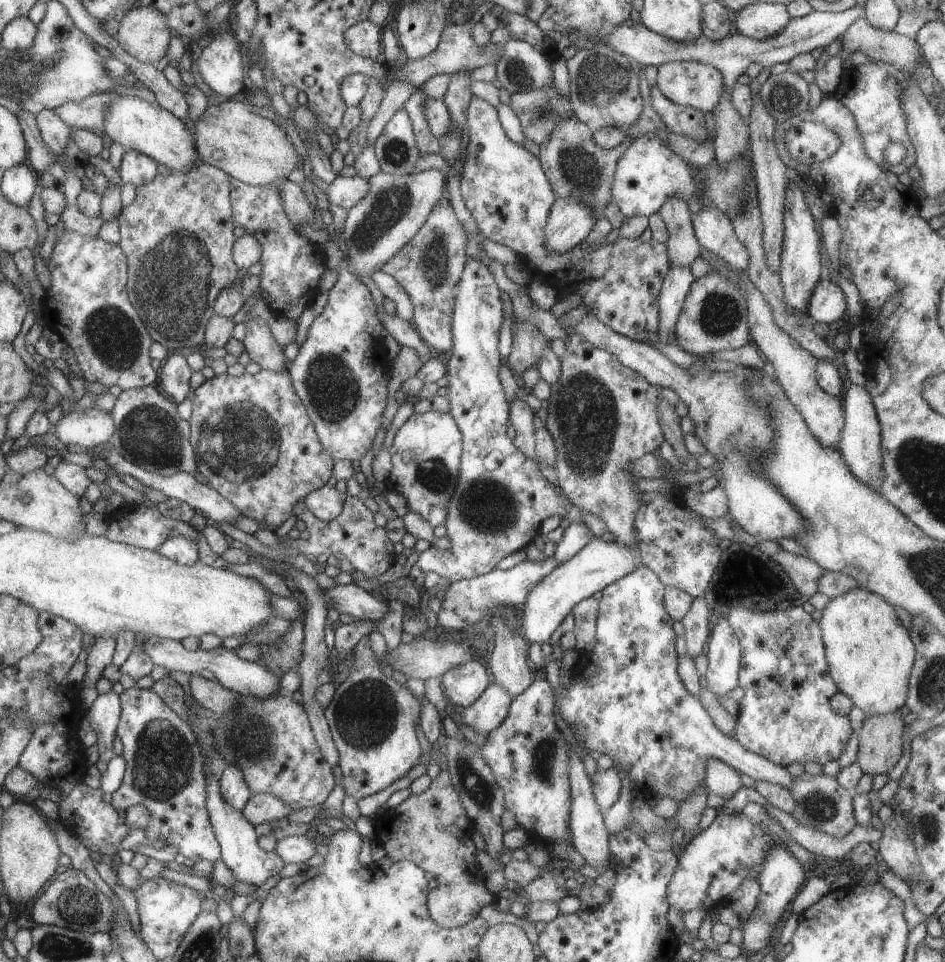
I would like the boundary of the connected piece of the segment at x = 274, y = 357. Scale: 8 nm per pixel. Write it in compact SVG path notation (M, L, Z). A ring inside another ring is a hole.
M256 318L245 323L247 333L244 338L246 352L252 362L260 364L260 368L281 373L285 368L287 358L283 346L275 339L266 320Z

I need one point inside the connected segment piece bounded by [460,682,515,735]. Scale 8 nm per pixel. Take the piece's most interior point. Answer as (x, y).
(491, 709)

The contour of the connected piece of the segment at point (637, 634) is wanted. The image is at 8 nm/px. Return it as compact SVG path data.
M642 564L642 565L640 565L640 566L639 566L639 567L638 567L638 568L637 568L637 569L636 569L636 570L635 570L635 571L634 571L634 572L633 572L633 573L630 573L630 574L628 574L628 575L626 575L626 576L625 576L625 577L622 577L622 578L621 578L621 579L620 579L620 580L619 580L619 581L616 581L616 582L615 582L615 583L612 583L612 584L609 584L609 585L608 585L608 586L607 586L607 587L606 587L606 588L604 588L604 590L603 590L603 596L602 596L602 598L601 598L601 600L600 600L600 601L599 601L599 613L598 613L598 616L597 616L597 641L596 641L596 644L595 644L595 645L594 645L594 646L593 646L593 649L592 649L592 652L591 652L591 653L590 653L590 654L580 654L580 655L579 655L579 657L578 657L578 660L577 660L577 662L576 662L576 664L575 664L575 665L574 665L574 667L573 667L573 668L572 668L572 669L571 669L571 670L572 670L572 676L571 676L571 682L572 682L572 687L571 687L571 688L570 688L570 689L566 689L566 688L565 688L565 687L564 687L564 686L563 686L563 683L562 683L562 682L561 682L561 685L562 685L562 687L563 687L563 688L564 688L564 690L563 690L563 693L564 693L564 697L563 697L563 698L562 698L562 700L560 700L560 703L559 703L559 708L560 708L560 709L559 709L559 713L560 713L560 714L561 714L561 717L562 717L562 718L563 718L563 719L564 719L564 720L565 720L565 721L567 721L567 722L569 722L569 723L570 723L570 725L571 725L571 726L572 726L572 727L573 727L573 728L572 728L572 730L573 730L573 729L575 729L575 730L576 730L576 732L578 732L578 734L579 734L579 736L580 736L580 738L581 738L581 739L582 739L582 740L583 740L583 741L584 741L584 744L585 744L585 746L586 746L586 747L587 747L587 748L588 748L588 749L589 749L589 750L597 750L597 751L598 751L598 752L600 752L600 754L607 754L607 755L608 755L608 756L610 756L610 758L611 758L611 759L612 759L612 760L613 760L613 763L614 763L614 767L615 767L615 768L616 768L616 770L618 770L618 769L624 769L624 770L625 770L625 771L628 771L628 772L629 772L629 775L630 775L630 776L631 776L631 777L632 777L632 780L633 780L633 783L634 783L634 784L635 784L635 785L636 785L636 786L637 786L637 792L638 792L638 793L644 793L644 794L646 794L646 795L647 795L647 796L654 796L654 794L655 794L655 792L656 792L656 795L660 795L660 796L661 796L661 798L662 798L662 797L665 797L665 796L668 796L668 797L671 797L671 798L672 798L672 799L673 799L673 800L674 800L674 801L676 801L676 802L678 802L678 803L681 803L681 802L682 802L682 801L683 801L683 800L684 800L684 799L686 799L686 798L687 798L687 796L688 796L688 795L690 795L690 794L691 794L691 792L694 792L694 791L699 791L699 788L700 788L700 787L703 787L703 786L704 786L704 780L705 780L705 776L706 776L706 767L705 767L705 762L706 762L706 759L718 759L718 760L720 760L720 759L722 759L722 762L725 762L725 763L728 763L728 764L730 764L730 766L733 766L733 767L734 767L734 768L735 768L735 769L737 769L737 770L738 770L738 771L739 771L739 772L740 772L740 773L744 773L744 774L745 774L745 775L748 775L748 776L751 776L751 777L752 777L752 778L753 778L753 779L754 779L754 780L755 780L755 781L759 781L759 780L763 780L763 781L770 781L770 782L772 782L772 784L779 784L779 785L780 785L780 786L783 786L783 787L784 787L784 788L787 788L787 789L788 789L788 790L790 790L790 789L792 789L792 785L793 785L793 778L794 778L794 777L793 777L793 776L791 776L791 775L790 775L790 774L789 774L789 773L788 773L788 770L787 770L787 769L786 769L786 767L783 767L783 766L780 766L780 765L777 765L777 764L776 764L776 763L773 763L773 762L772 762L772 761L769 761L769 760L768 760L768 759L765 759L765 758L764 758L764 757L761 757L761 756L758 756L758 755L757 755L757 754L756 754L756 753L753 753L753 752L750 752L750 751L749 751L749 750L746 750L746 749L745 749L745 748L744 748L744 747L743 747L743 746L742 746L742 745L741 745L741 744L740 744L740 743L739 743L739 742L738 742L738 741L737 741L737 740L736 740L736 739L735 739L735 738L734 738L734 737L730 737L730 736L728 736L728 735L725 735L725 734L723 734L723 733L722 733L722 731L720 731L720 729L718 729L718 727L716 727L716 726L715 726L715 725L714 725L714 722L713 722L713 721L712 721L712 719L711 719L711 718L710 718L710 716L709 716L709 715L708 715L708 712L707 712L707 711L706 711L706 709L704 709L704 707L702 707L702 703L700 703L700 701L699 701L699 700L698 700L698 699L697 699L697 698L696 698L696 697L695 697L695 696L692 696L692 693L691 693L691 692L688 692L688 691L687 691L687 690L686 690L686 689L685 689L685 688L684 688L684 684L682 684L682 683L681 683L681 680L680 680L680 676L678 676L678 675L677 675L677 674L678 674L678 671L677 671L677 668L678 668L678 665L679 665L679 658L678 658L678 655L677 655L677 653L676 653L676 646L675 646L675 645L674 645L674 644L676 644L676 637L677 637L677 636L676 636L676 634L675 634L675 633L674 633L674 629L672 629L672 624L673 624L673 620L672 620L672 617L671 617L671 616L670 616L670 615L669 615L669 614L668 614L668 613L667 613L667 612L666 612L666 609L665 609L665 604L664 604L664 599L663 599L663 598L664 598L664 595L665 595L665 590L666 590L666 586L665 586L665 584L664 584L664 583L663 583L663 582L662 582L662 581L661 581L661 580L660 580L660 578L658 578L658 575L657 575L657 574L656 574L656 573L655 573L655 572L652 572L652 570L650 570L650 569L649 569L649 568L648 568L648 567L647 567L647 566L644 566L644 565L643 565L643 564Z

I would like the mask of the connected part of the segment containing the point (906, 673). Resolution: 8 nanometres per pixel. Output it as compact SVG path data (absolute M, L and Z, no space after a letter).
M862 588L852 589L851 591L847 591L846 594L837 596L828 602L827 606L823 610L822 619L819 622L821 624L822 638L826 649L828 668L834 682L838 685L839 692L846 694L846 696L852 699L854 704L853 706L863 710L866 715L887 715L894 711L900 711L900 708L906 704L909 695L909 678L916 656L915 646L910 638L909 628L904 627L904 624L898 617L894 606L888 603L888 601L885 601L876 593L865 591Z

